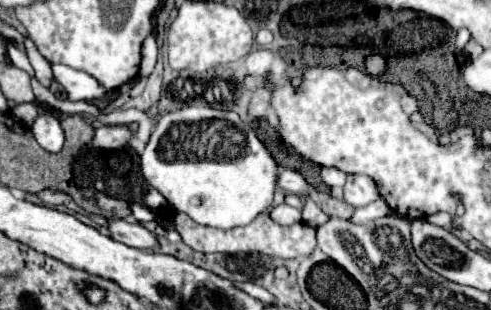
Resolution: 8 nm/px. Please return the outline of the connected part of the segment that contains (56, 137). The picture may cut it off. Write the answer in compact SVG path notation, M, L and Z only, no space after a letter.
M51 113L39 115L39 117L33 121L31 131L33 131L37 143L39 143L43 149L47 149L47 151L51 151L51 153L61 151L61 147L63 147L63 129L61 129L59 121L57 121Z

